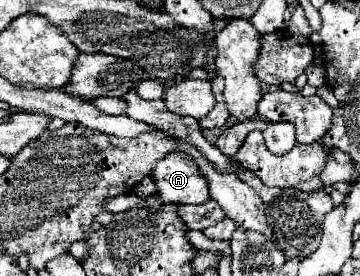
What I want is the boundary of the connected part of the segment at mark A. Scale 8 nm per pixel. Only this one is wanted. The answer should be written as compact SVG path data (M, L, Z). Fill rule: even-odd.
M172 152L152 170L164 204L206 204L210 190L196 162L184 152Z

